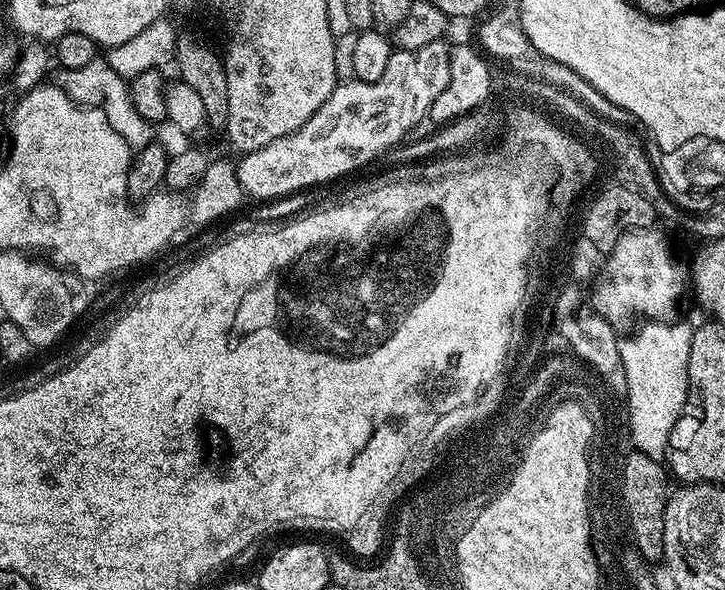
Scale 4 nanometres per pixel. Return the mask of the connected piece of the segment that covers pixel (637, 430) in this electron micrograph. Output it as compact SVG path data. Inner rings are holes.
M644 322L628 334L633 336L625 335L620 341L628 387L631 443L635 451L644 452L655 460L660 460L668 448L668 439L672 436L674 426L685 415L684 403L690 400L688 363L694 328L693 325L676 323Z

